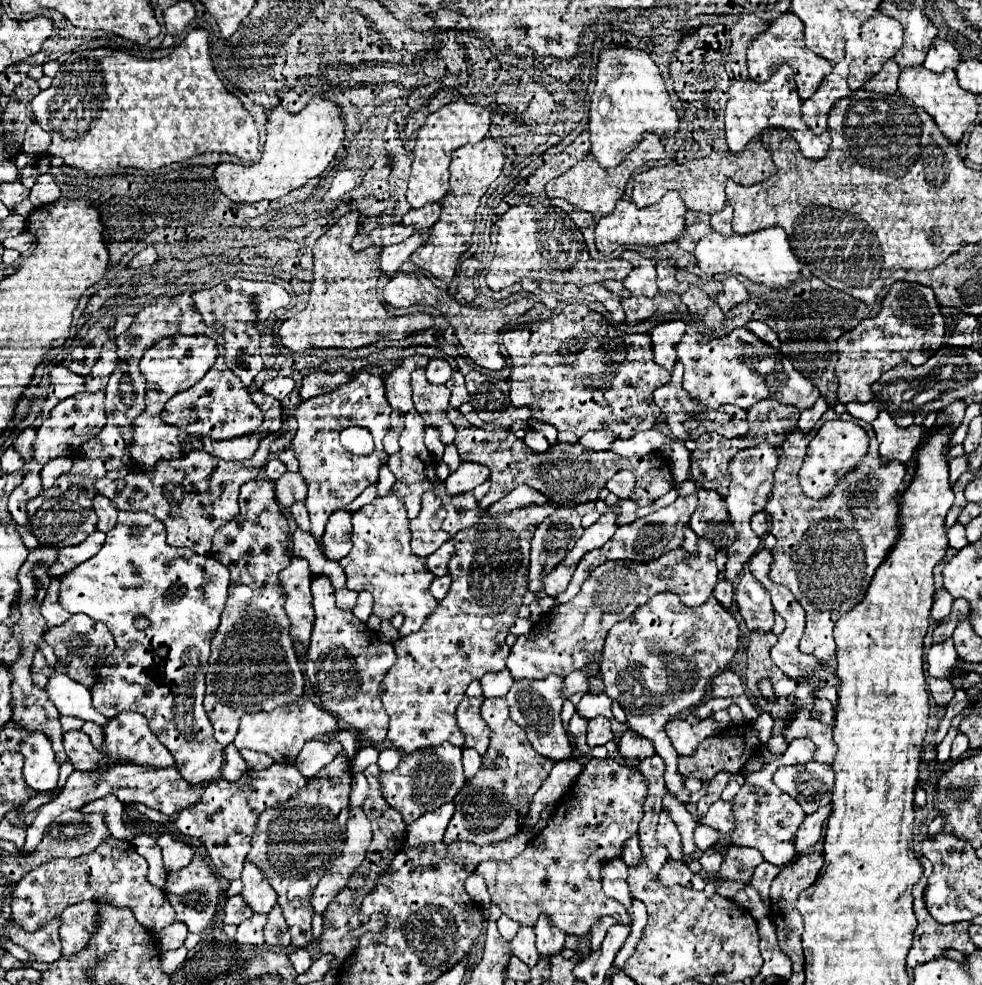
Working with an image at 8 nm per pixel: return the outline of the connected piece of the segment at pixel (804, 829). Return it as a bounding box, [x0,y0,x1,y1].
[793,805,831,855]

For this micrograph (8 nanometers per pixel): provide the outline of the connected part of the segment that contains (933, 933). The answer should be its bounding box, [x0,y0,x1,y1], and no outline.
[907,857,951,967]

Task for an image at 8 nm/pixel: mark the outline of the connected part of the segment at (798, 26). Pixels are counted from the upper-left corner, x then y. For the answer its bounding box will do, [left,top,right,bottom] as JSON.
[747,13,831,101]

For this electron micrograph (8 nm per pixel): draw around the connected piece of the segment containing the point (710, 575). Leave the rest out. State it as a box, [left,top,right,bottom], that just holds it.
[507,537,719,679]

